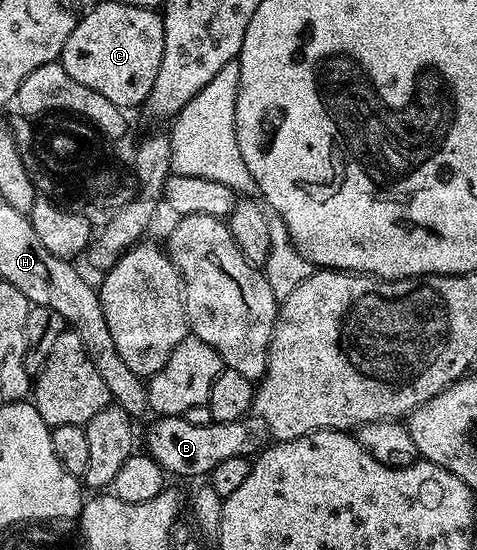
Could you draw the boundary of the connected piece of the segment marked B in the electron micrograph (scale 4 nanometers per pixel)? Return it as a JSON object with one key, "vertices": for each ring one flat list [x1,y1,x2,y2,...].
{"vertices":[[161,415,155,420,152,432,148,435,147,454,158,461,158,465,164,467,169,476,172,475,204,475,211,476,214,465,219,465,221,461,226,461,229,457,238,457,239,455,255,456,257,452,265,446,266,432,259,422,251,421,247,418,229,423,211,423,210,425,190,425,182,415]]}

